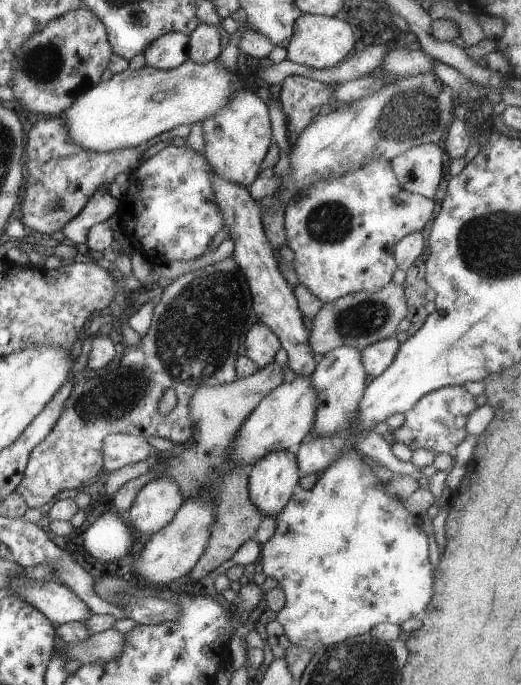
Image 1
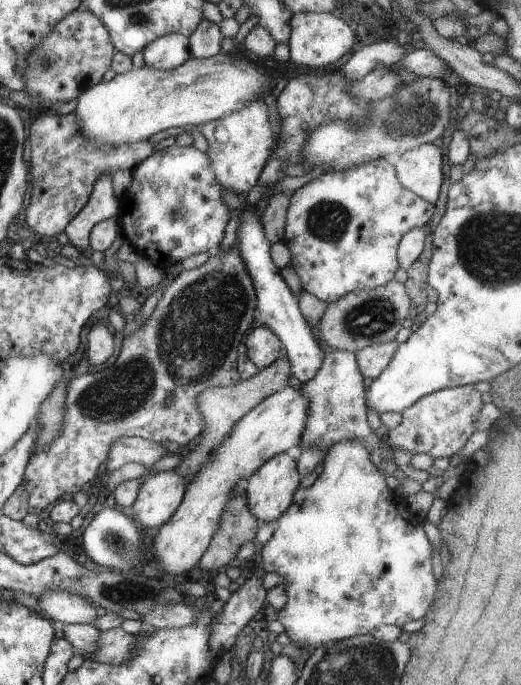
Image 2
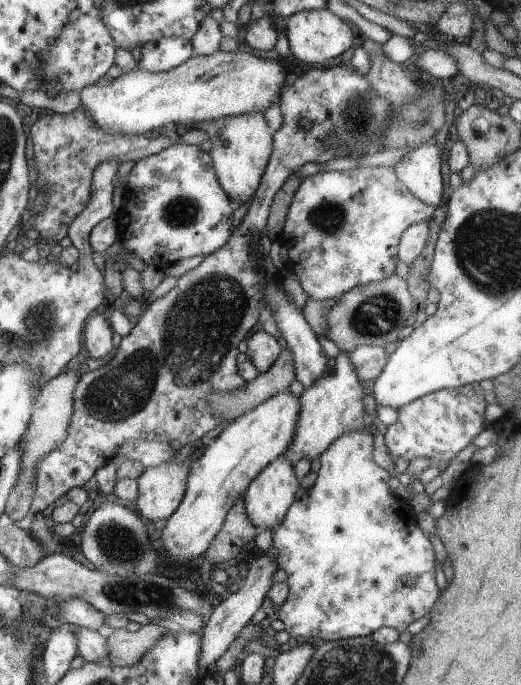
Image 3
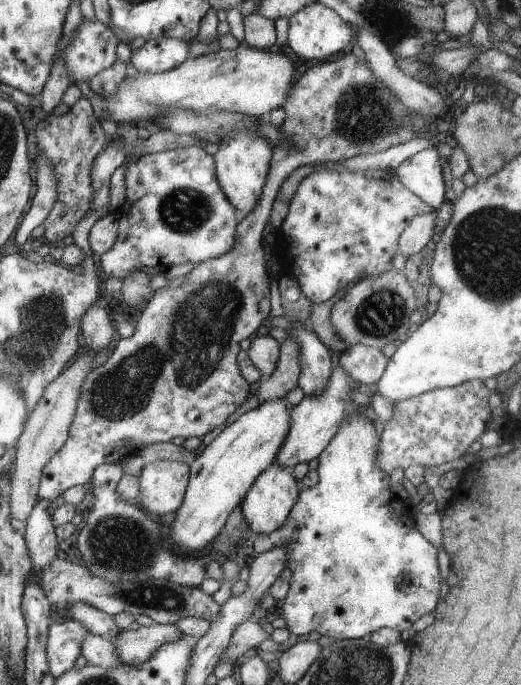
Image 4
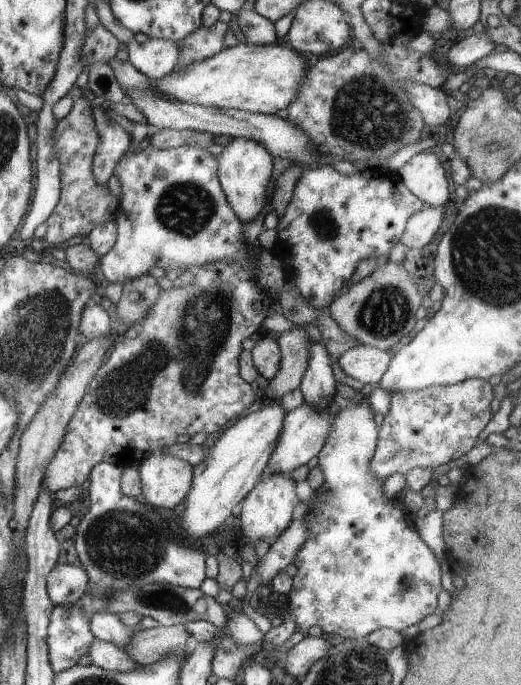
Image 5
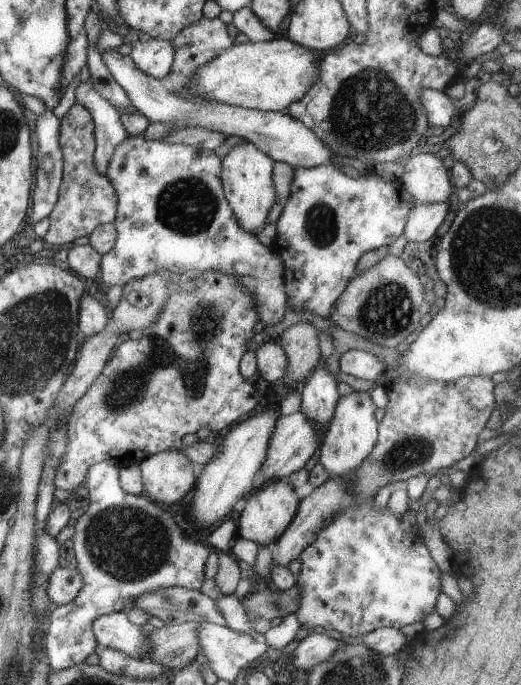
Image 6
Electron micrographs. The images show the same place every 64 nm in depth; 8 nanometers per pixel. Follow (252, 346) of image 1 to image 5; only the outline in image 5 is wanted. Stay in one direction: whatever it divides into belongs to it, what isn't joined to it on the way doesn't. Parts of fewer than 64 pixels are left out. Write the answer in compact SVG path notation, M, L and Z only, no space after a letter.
M261 332L257 334L250 353L258 374L270 381L277 374L281 360L280 346L275 336Z

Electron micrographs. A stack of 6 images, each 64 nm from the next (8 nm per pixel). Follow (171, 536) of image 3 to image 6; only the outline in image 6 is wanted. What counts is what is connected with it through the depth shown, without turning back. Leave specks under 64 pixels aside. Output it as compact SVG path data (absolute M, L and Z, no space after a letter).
M273 412L257 413L244 422L228 430L216 455L204 466L197 488L192 498L192 516L195 524L203 528L203 534L211 528L217 518L227 519L232 516L231 507L253 486L252 482L258 472L267 450L268 440L276 423Z

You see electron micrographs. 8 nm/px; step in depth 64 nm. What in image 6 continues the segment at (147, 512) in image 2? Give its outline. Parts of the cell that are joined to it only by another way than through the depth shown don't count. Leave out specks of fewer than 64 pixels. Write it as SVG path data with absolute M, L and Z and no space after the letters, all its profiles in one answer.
M179 449L156 452L146 456L138 465L143 494L158 505L173 504L184 496L195 482L192 460Z

